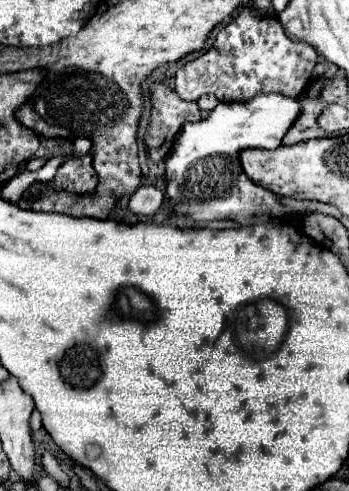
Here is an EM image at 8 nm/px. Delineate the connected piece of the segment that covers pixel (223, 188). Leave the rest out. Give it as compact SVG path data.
M265 94L255 96L253 100L245 104L219 104L215 110L209 112L207 118L199 122L187 122L171 150L171 154L165 158L165 182L167 182L167 196L171 204L173 216L185 216L193 222L211 222L211 220L235 220L241 226L251 226L259 222L269 222L271 218L279 218L287 212L287 206L281 202L281 196L273 194L267 188L257 186L249 176L243 172L239 154L247 148L263 148L263 150L275 150L281 146L281 140L293 120L299 116L301 108L297 100L279 96L279 94Z

